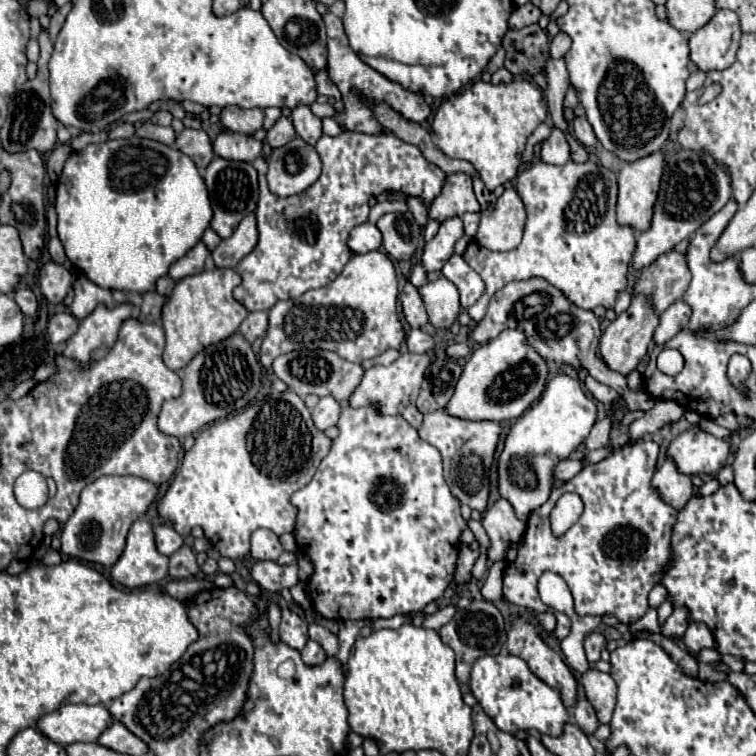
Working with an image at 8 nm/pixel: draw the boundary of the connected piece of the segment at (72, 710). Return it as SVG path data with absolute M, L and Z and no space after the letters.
M63 705L57 711L43 715L37 729L61 747L83 741L97 741L97 737L113 723L105 705Z

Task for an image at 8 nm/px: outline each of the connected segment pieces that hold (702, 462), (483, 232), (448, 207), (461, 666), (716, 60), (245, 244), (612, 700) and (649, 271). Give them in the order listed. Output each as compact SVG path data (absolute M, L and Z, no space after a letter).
M689 427L677 435L669 447L667 457L673 459L677 471L683 475L711 475L717 473L729 455L729 443Z
M505 189L497 203L481 213L475 241L491 251L511 251L521 243L525 221L527 211L517 189Z
M467 173L447 175L441 193L429 205L429 217L435 221L445 221L451 217L463 217L467 211L479 211L471 177Z
M473 599L467 609L457 609L455 617L439 629L439 637L445 645L449 645L455 651L455 657L457 657L455 673L457 673L459 683L467 683L471 665L475 663L477 657L501 653L501 649L507 641L507 629L505 629L505 621L503 621L501 611L491 601Z
M721 9L707 25L689 37L689 59L701 71L725 69L735 59L739 39L739 17L729 9Z
M247 215L237 229L233 231L231 237L223 239L213 251L211 257L217 267L235 267L253 247L257 245L257 223L255 215Z
M589 669L581 675L581 685L585 689L587 701L593 705L597 719L609 723L617 703L617 683L609 673Z
M669 251L641 269L641 275L633 287L633 293L643 293L651 299L657 315L661 315L671 303L679 301L689 287L689 267L685 255Z

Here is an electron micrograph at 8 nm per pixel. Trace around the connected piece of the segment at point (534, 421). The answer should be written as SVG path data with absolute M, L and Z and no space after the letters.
M557 375L547 383L537 403L533 403L509 429L497 461L499 493L513 505L521 521L527 521L529 515L549 499L555 483L555 465L567 459L587 439L595 419L595 399L583 391L577 379Z

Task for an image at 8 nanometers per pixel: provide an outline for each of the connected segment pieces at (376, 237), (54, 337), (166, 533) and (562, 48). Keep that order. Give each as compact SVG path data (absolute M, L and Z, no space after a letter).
M365 221L361 225L357 225L351 231L349 237L349 247L353 253L367 253L367 251L375 251L381 247L381 231L377 229L377 225Z
M57 313L51 321L49 321L49 339L53 345L59 345L59 343L65 343L69 341L75 331L79 327L79 321L71 315L71 313Z
M159 525L155 529L155 543L157 543L157 551L169 557L183 545L183 539L171 525Z
M557 33L557 35L551 39L551 55L553 55L555 59L557 59L557 57L563 57L569 47L571 47L571 37L565 35L565 33Z

